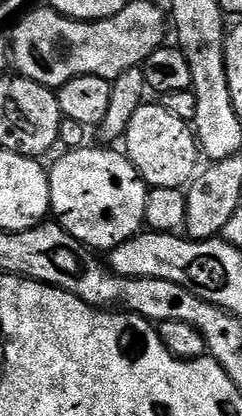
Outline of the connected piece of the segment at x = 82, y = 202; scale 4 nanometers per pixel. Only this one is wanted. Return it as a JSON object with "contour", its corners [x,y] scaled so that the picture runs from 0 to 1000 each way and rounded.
{"contour":[[[277,361],[202,399],[223,531],[380,603],[455,606],[595,550],[612,445],[521,368],[475,361]]]}

